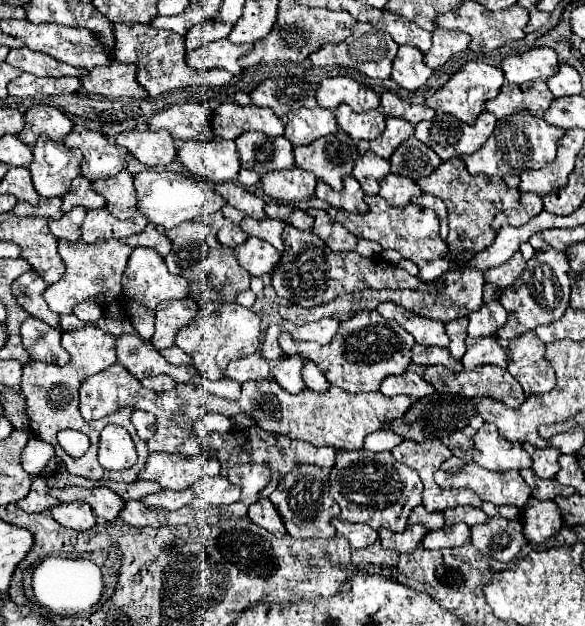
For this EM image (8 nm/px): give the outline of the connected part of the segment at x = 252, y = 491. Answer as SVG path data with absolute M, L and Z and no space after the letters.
M235 465L229 469L229 481L241 487L243 503L249 507L257 501L257 493L269 483L269 469L265 465Z

